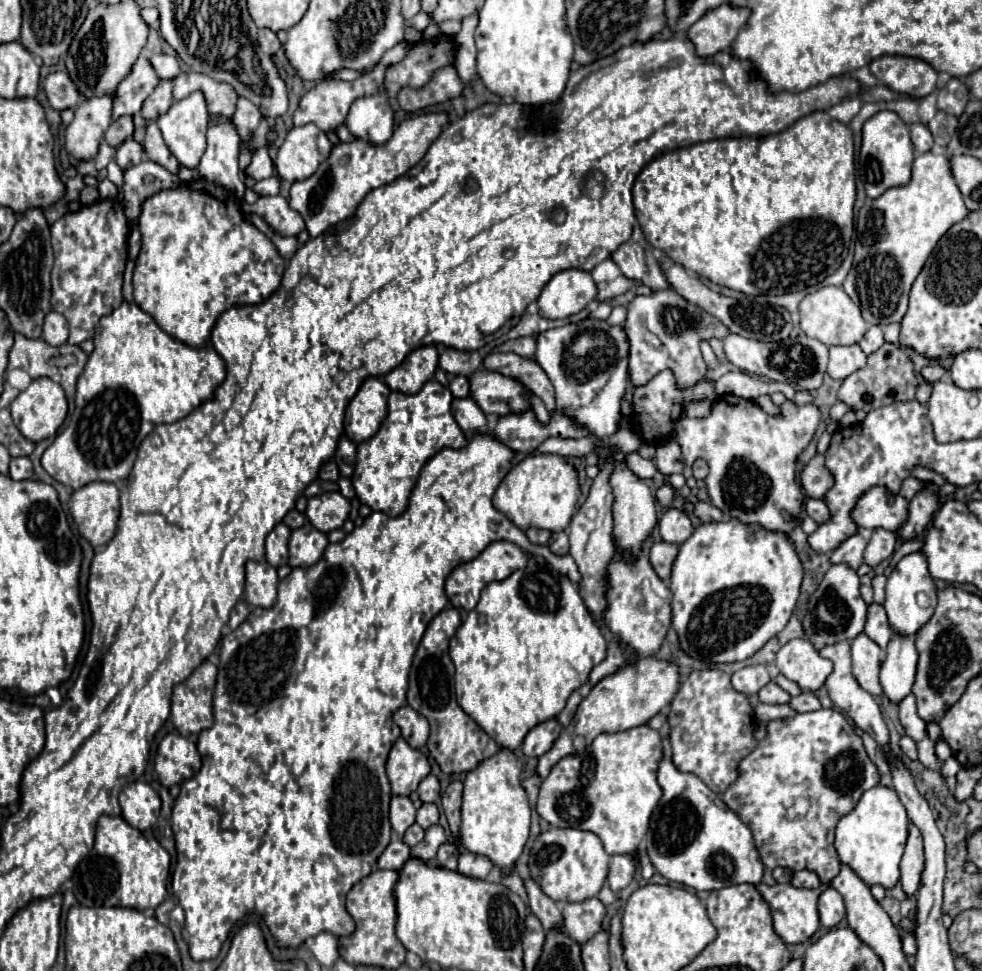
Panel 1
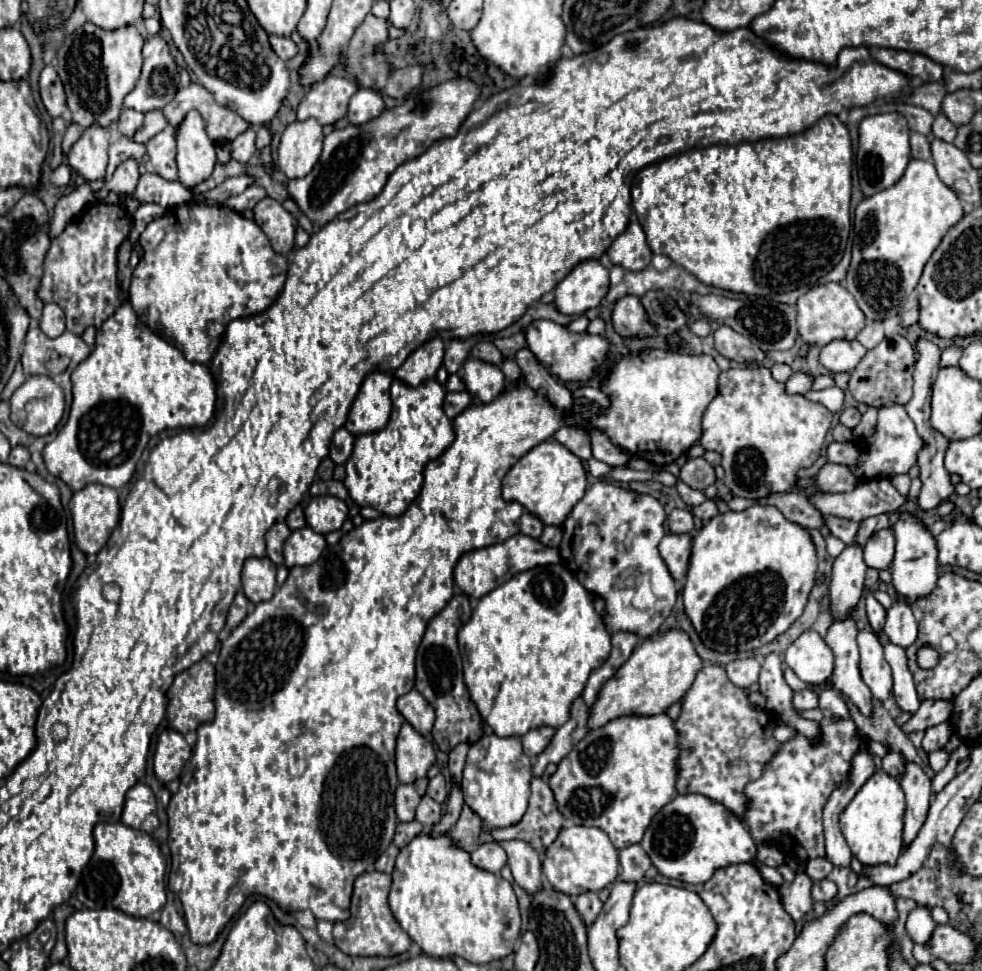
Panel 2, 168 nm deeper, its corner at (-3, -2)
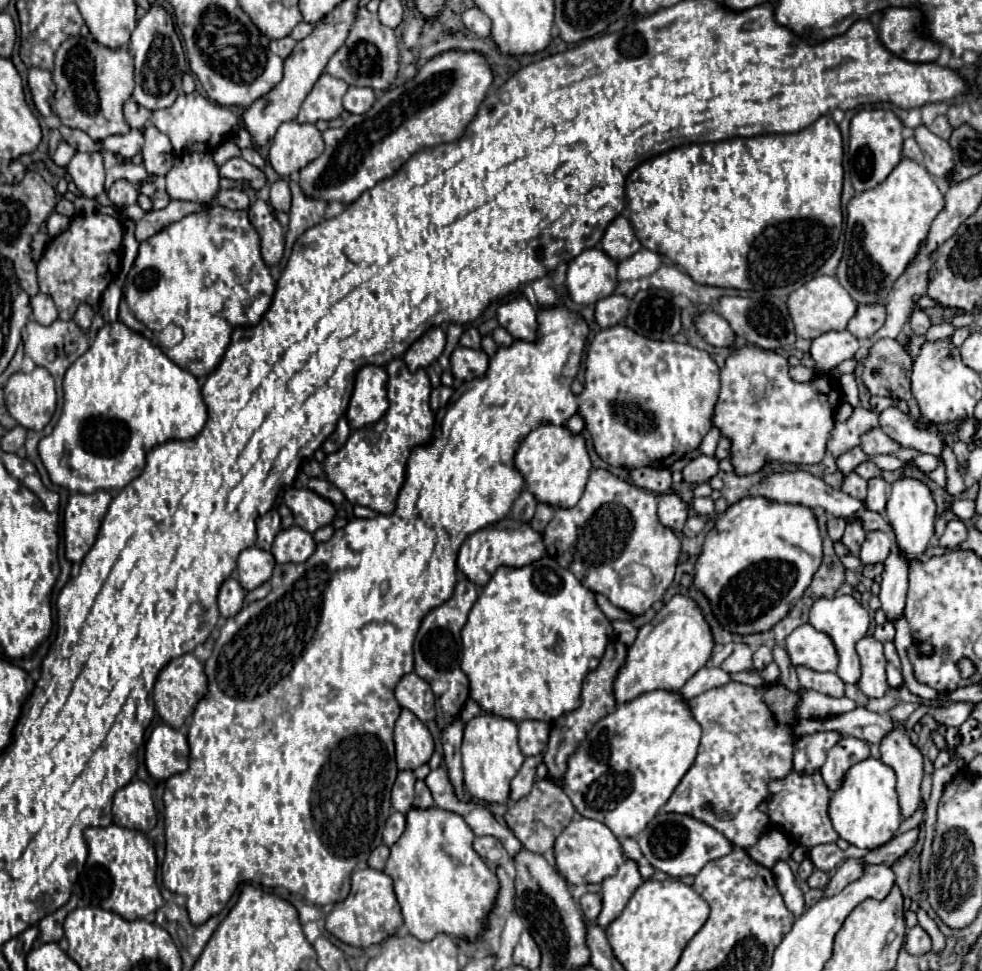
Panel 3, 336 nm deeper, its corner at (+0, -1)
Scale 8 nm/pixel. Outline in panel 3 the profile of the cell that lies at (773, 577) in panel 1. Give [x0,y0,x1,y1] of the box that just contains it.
[693,497,821,633]

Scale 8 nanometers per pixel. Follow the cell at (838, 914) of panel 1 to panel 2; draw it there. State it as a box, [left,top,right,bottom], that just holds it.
[812,878,838,902]

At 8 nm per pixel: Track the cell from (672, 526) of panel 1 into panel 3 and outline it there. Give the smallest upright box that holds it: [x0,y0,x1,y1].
[659,495,689,533]

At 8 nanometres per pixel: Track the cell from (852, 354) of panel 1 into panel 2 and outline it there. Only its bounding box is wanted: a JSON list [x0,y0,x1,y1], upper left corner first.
[820,340,866,372]

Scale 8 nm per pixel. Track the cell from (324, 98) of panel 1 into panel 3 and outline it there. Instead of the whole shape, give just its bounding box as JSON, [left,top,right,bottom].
[297,73,349,123]

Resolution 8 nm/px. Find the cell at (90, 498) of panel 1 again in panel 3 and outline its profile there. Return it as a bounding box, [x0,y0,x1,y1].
[63,489,113,561]

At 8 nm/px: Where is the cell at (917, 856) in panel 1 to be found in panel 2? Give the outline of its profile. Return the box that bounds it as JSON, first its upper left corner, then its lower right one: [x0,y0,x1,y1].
[900,762,930,842]

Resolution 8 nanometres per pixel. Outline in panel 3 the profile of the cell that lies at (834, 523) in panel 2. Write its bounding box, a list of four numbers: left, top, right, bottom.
[855,507,891,533]

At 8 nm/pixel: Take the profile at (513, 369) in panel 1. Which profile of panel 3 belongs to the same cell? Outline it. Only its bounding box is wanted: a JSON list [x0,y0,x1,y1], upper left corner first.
[459,327,481,349]

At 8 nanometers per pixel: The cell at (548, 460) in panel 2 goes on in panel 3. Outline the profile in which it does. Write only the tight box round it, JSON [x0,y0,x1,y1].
[515,425,591,507]

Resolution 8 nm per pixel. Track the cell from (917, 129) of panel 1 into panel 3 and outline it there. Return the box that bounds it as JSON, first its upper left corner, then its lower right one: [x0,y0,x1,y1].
[903,137,923,163]

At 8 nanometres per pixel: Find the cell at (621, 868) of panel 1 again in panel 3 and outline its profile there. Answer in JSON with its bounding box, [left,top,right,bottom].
[621,839,643,861]

